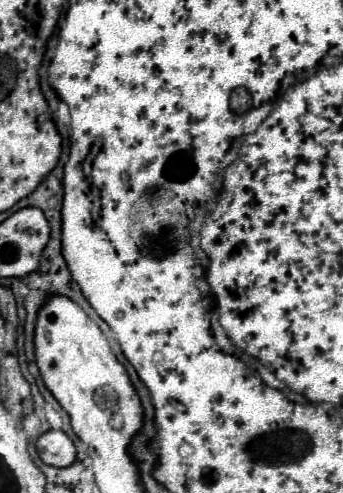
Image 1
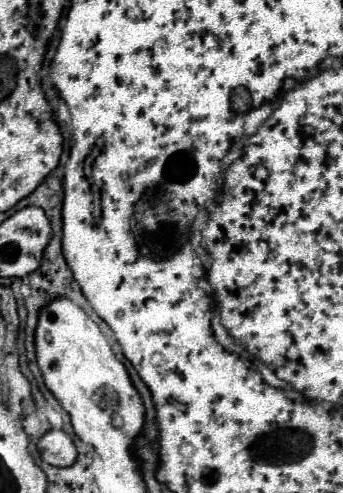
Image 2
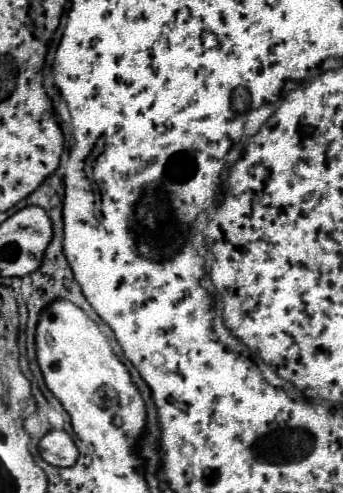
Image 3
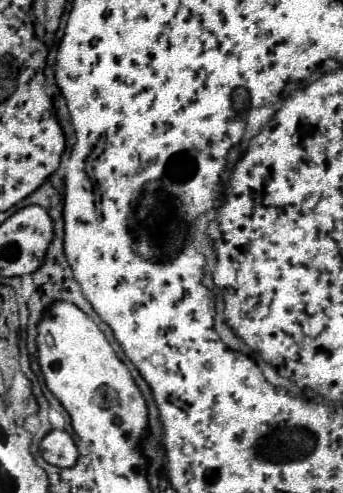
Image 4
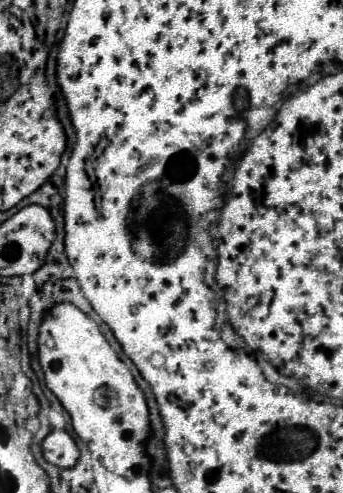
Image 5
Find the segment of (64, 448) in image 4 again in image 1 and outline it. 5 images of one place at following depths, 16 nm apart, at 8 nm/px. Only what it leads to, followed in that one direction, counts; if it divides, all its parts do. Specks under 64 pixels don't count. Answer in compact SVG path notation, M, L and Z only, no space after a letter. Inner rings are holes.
M48 430L44 436L40 436L36 448L42 462L50 466L70 466L76 460L76 448L62 430Z

